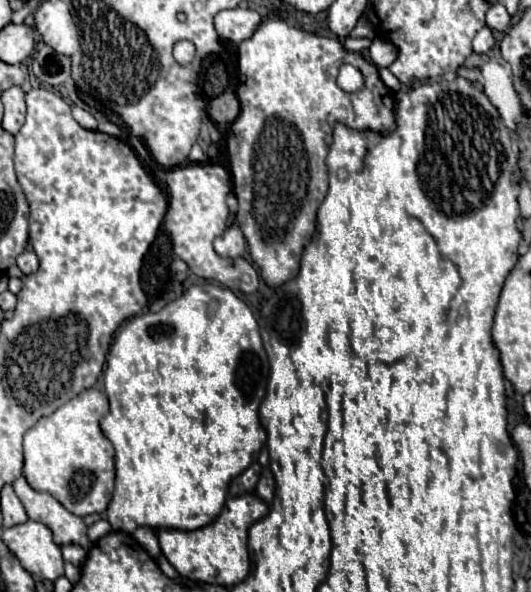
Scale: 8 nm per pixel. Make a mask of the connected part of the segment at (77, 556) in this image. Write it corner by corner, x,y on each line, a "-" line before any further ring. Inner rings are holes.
80,544
62,546
62,554
64,554
64,560
72,562
74,566
80,566
84,562
84,558
86,558
86,550

